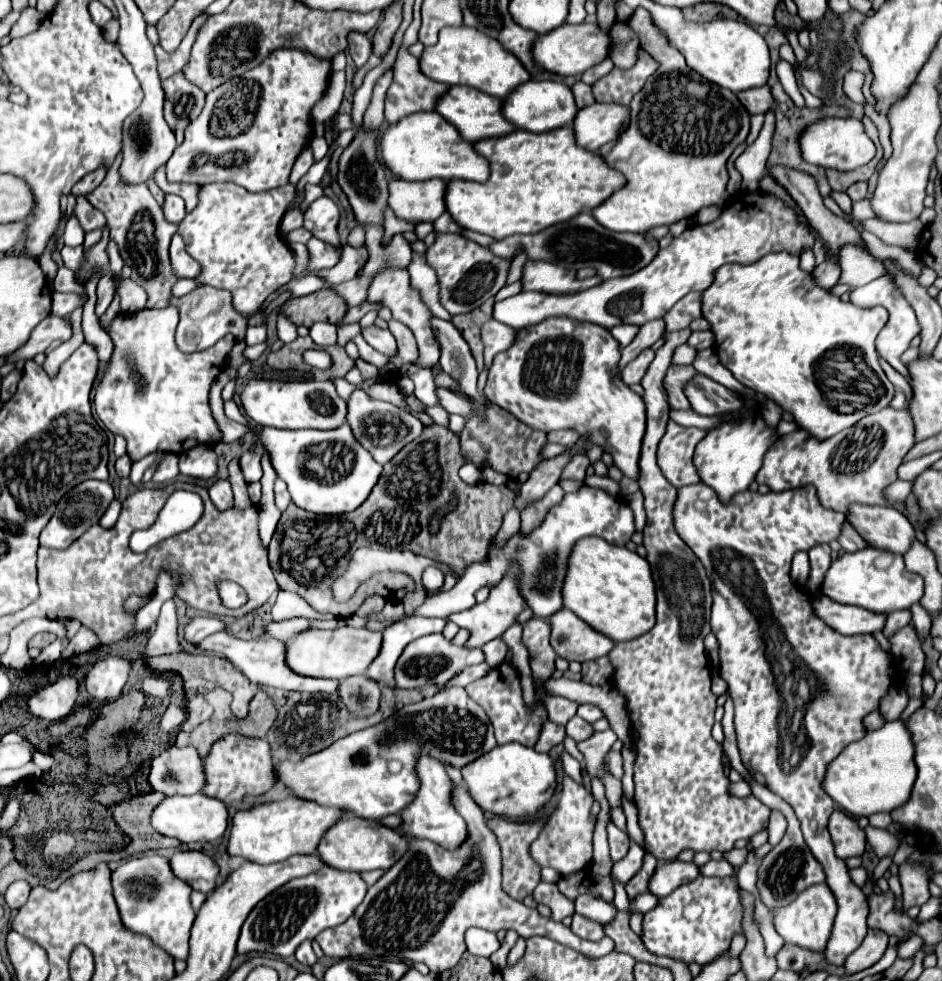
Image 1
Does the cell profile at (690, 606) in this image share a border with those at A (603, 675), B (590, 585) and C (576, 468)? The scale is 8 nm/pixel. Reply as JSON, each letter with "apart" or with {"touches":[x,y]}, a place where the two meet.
{"A":{"touches":[611,666]},"B":{"touches":[655,605]},"C":"apart"}

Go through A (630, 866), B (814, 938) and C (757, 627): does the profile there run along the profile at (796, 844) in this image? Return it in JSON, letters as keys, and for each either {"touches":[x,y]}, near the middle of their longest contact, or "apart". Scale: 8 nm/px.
{"A":"apart","B":{"touches":[798,895]},"C":{"touches":[799,825]}}

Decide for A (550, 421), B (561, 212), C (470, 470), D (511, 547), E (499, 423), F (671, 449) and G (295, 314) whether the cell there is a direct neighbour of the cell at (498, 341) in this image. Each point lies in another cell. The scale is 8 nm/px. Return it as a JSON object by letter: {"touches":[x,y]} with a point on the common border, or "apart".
{"A":{"touches":[502,351]},"B":"apart","C":"apart","D":"apart","E":"apart","F":"apart","G":"apart"}

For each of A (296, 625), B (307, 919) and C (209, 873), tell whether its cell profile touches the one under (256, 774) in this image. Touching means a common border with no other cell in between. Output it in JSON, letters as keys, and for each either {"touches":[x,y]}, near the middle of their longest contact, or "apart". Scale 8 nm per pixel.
{"A":"apart","B":"apart","C":"apart"}

